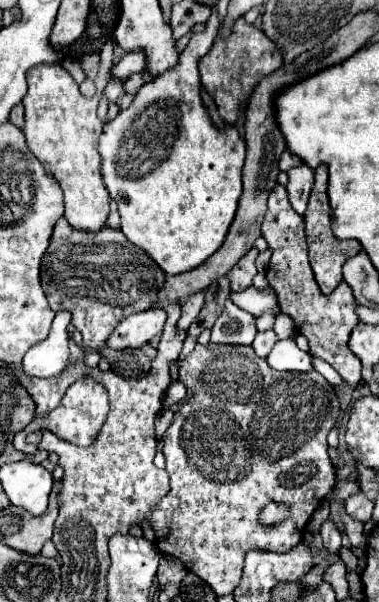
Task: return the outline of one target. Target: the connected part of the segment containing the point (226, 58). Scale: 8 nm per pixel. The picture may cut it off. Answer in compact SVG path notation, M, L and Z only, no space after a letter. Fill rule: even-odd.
M241 16L233 22L231 34L227 38L221 36L221 26L219 26L219 32L215 36L211 50L199 60L199 76L201 76L201 84L205 86L205 90L213 96L219 116L227 124L235 124L243 102L247 102L257 82L263 76L275 72L281 64L283 64L283 58L279 50L263 34L263 30L255 28L253 24L247 24L245 18Z

